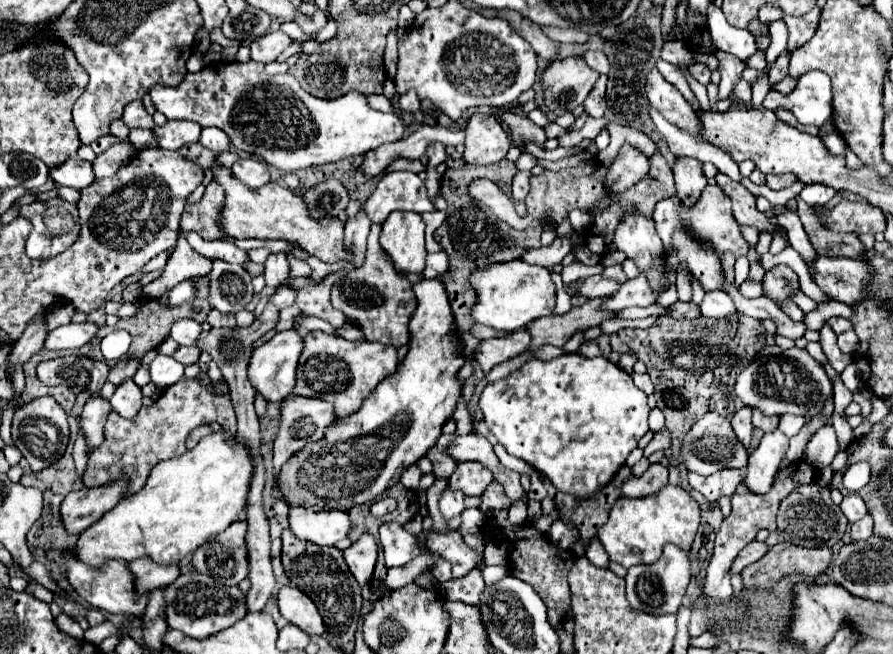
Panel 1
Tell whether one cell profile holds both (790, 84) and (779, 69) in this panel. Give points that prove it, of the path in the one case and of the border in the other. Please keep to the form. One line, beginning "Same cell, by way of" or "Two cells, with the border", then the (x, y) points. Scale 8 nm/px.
Two cells, with the border (771, 85), (781, 82), (788, 75)

